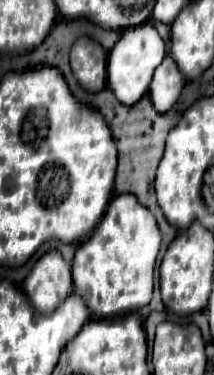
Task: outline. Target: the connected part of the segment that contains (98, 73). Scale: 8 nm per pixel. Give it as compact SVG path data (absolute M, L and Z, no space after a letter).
M80 37L72 47L70 65L76 81L88 93L98 93L106 87L106 53L100 43Z

